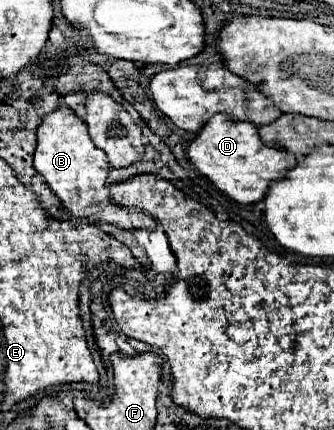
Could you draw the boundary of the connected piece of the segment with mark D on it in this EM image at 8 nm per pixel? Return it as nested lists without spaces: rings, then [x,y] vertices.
[[[213,114],[189,144],[189,160],[207,176],[221,192],[239,204],[259,202],[267,186],[281,178],[295,164],[295,156],[287,150],[261,142],[257,126],[251,122],[235,122],[227,114]]]

